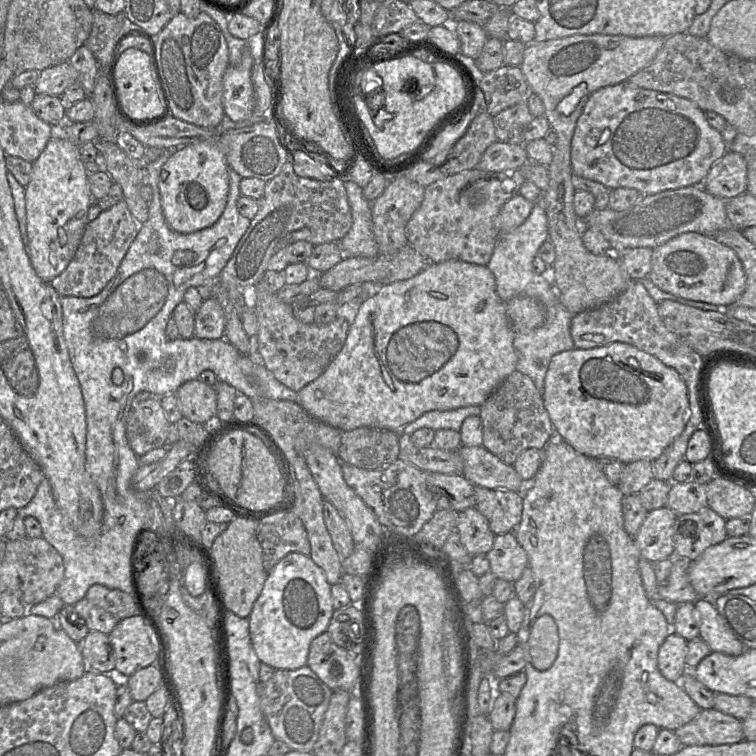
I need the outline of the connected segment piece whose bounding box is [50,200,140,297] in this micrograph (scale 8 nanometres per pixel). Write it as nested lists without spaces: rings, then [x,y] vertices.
[[[125,200],[102,210],[97,218],[86,225],[74,257],[65,270],[50,282],[51,285],[60,296],[93,297],[99,294],[116,273],[138,234],[139,225]]]

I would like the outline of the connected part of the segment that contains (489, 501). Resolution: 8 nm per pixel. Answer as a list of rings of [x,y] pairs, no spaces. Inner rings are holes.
[[[479,485],[474,488],[475,508],[486,517],[494,535],[513,531],[522,518],[521,492],[489,489]]]

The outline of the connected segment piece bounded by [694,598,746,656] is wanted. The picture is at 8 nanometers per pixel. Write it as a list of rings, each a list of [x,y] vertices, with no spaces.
[[[699,598],[694,602],[694,619],[699,628],[699,637],[711,652],[739,656],[746,650],[718,613],[712,599]]]

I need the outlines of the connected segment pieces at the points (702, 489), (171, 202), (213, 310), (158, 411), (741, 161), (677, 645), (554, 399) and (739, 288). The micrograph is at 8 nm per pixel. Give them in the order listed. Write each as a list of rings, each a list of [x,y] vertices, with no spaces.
[[[692,480],[672,483],[666,507],[673,510],[677,515],[694,513],[708,507],[706,484]]]
[[[192,143],[179,148],[163,164],[159,190],[164,218],[171,229],[191,233],[213,225],[224,211],[229,193],[229,164],[210,143]]]
[[[206,298],[195,313],[194,337],[218,339],[225,334],[225,313],[215,298]]]
[[[152,396],[142,402],[133,399],[127,414],[126,436],[138,457],[166,445],[169,426],[159,397]]]
[[[727,151],[709,170],[700,183],[708,193],[728,200],[747,191],[747,164],[744,157]]]
[[[671,632],[658,651],[658,668],[667,680],[680,683],[688,672],[686,666],[687,644],[683,637]]]
[[[613,342],[607,346],[591,349],[577,349],[562,351],[555,354],[545,375],[544,389],[541,392],[544,406],[548,412],[554,435],[561,437],[566,443],[572,446],[579,453],[591,458],[612,457],[628,464],[637,460],[657,459],[664,449],[669,446],[683,431],[688,420],[689,399],[686,384],[679,373],[662,363],[653,355],[638,349],[637,347],[623,342]]]
[[[680,234],[653,248],[650,280],[662,291],[717,306],[730,306],[746,288],[746,274],[735,251],[710,236]]]

